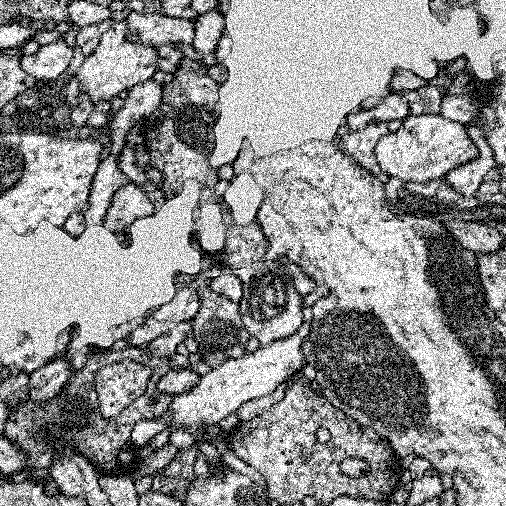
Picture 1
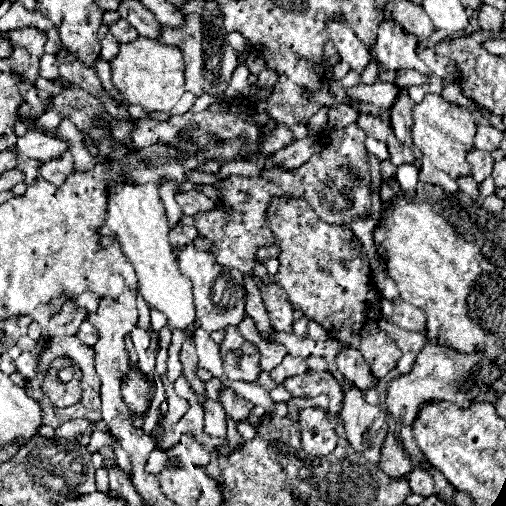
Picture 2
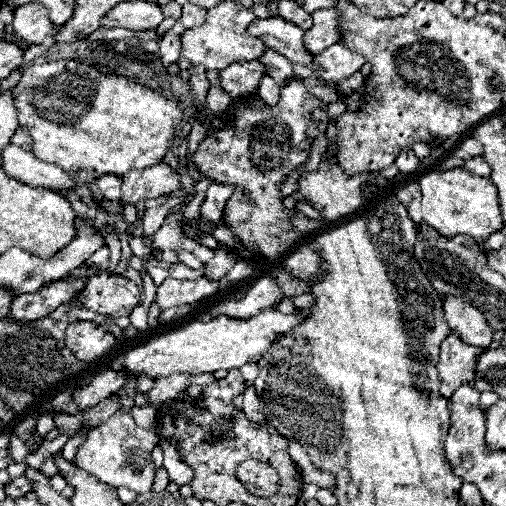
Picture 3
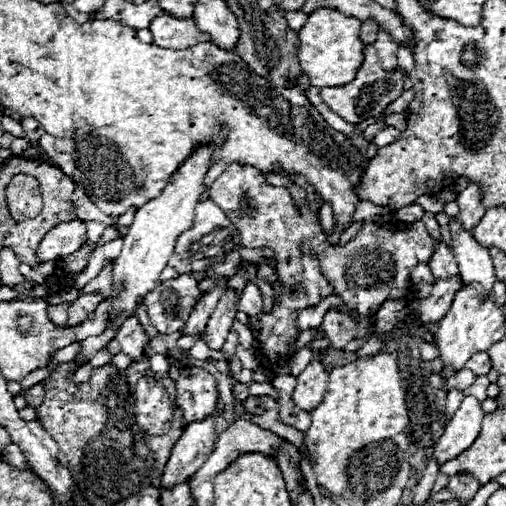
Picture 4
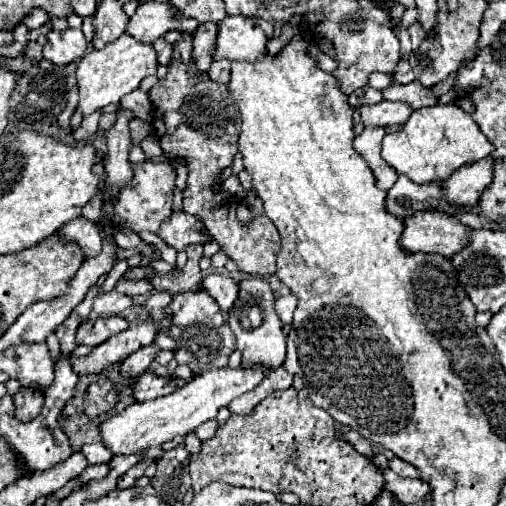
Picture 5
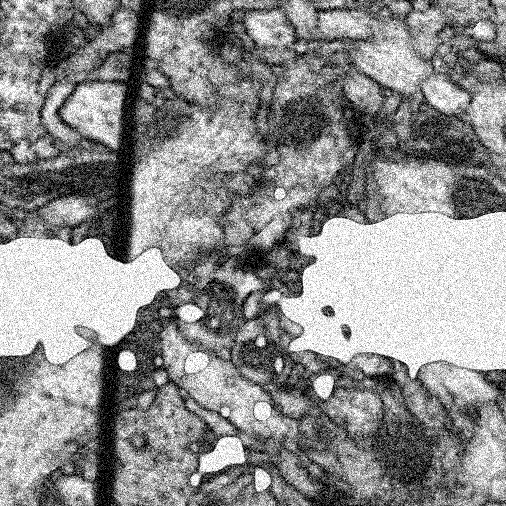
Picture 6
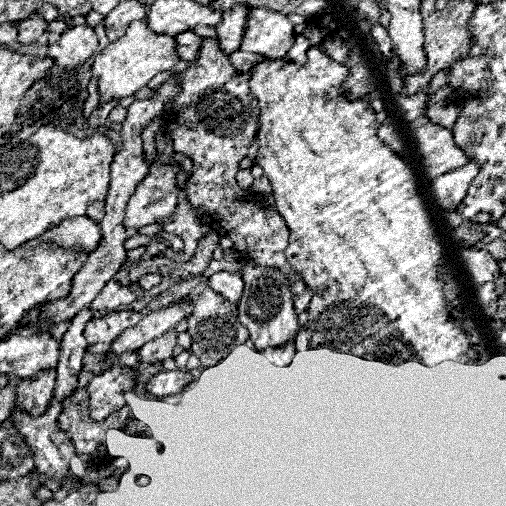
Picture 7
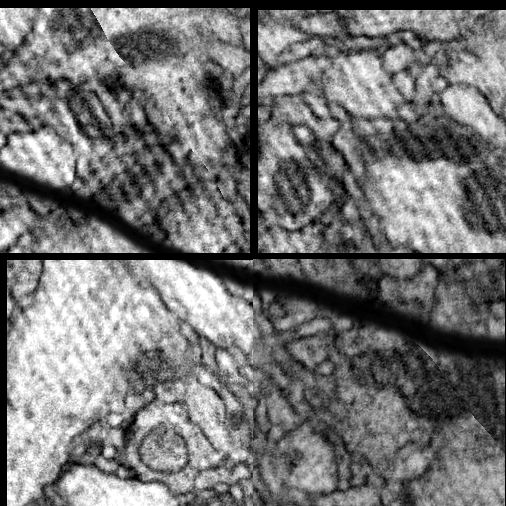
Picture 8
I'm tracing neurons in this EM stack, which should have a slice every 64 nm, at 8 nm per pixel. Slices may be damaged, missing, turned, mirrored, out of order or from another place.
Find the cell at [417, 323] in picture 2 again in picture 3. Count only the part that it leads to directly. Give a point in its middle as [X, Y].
[162, 180]

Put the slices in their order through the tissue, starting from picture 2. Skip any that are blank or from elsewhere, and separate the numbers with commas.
2, 8, 4, 3, 6, 1, 7, 5

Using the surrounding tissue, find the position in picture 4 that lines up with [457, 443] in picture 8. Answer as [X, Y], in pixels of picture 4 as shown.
[62, 492]

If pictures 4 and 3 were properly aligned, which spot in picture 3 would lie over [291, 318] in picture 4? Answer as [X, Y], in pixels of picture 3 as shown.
[207, 217]

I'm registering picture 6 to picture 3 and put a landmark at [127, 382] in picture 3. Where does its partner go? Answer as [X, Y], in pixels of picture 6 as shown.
[262, 444]

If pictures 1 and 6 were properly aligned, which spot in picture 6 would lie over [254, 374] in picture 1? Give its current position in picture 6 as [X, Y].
[220, 388]

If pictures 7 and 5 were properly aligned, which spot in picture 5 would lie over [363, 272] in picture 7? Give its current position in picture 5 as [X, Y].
[348, 279]

